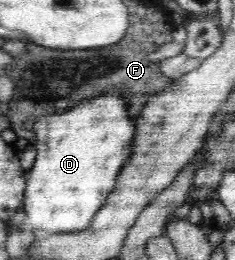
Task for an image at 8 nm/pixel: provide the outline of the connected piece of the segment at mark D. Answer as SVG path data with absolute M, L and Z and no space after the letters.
M104 93L76 105L62 115L39 117L33 125L35 133L31 141L36 149L33 166L26 173L26 185L22 202L26 217L20 227L28 231L48 232L52 234L77 232L89 227L94 214L106 203L106 198L114 189L118 171L130 157L130 147L134 139L136 119L130 116L126 98L121 93Z

